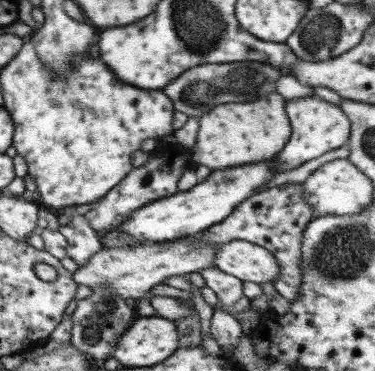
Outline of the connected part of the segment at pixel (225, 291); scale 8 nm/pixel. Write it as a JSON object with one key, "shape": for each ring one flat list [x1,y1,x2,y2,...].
{"shape":[[215,266,201,269,198,273,205,286,216,294,223,308,231,308,242,297,242,282,238,278,221,272]]}

